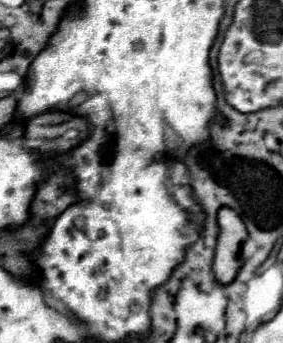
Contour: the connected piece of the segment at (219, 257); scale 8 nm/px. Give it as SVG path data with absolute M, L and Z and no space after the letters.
M231 208L219 210L219 238L213 259L213 274L219 284L229 284L241 268L241 244L247 238L243 220Z

